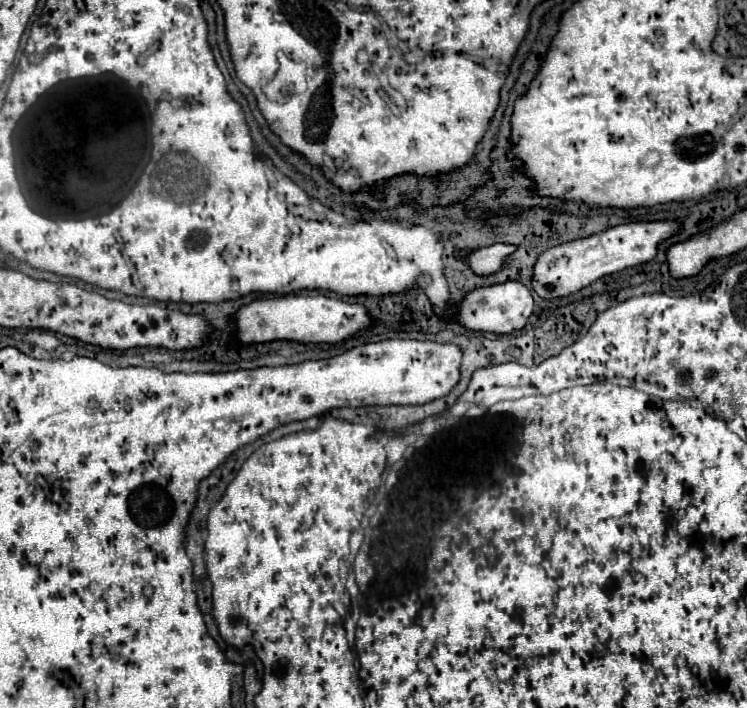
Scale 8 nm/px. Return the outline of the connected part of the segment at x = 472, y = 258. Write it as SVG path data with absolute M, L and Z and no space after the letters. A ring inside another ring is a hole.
M494 244L494 246L488 246L488 248L480 248L480 250L474 250L474 252L460 252L460 254L466 256L470 268L476 274L488 276L488 274L498 272L514 250L516 250L516 246Z

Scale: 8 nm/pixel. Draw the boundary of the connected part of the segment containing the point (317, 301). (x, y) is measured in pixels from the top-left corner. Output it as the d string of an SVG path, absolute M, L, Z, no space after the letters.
M280 296L254 300L236 312L238 340L242 344L272 342L272 340L296 340L296 342L326 342L336 344L346 340L354 332L368 328L368 310L362 304L350 304L326 296Z

